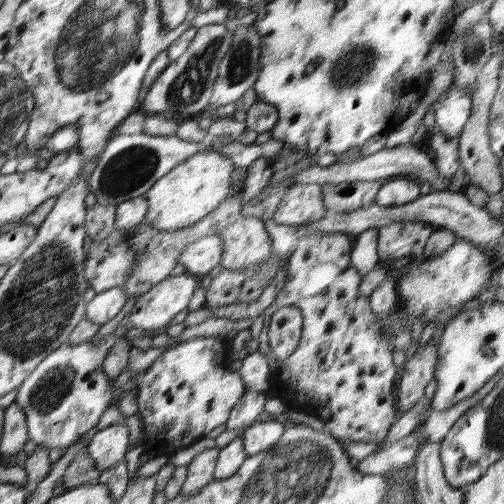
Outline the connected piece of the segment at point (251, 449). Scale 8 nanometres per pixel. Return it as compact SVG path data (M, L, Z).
M274 419L250 425L241 435L246 455L266 453L280 442L284 431L284 425Z

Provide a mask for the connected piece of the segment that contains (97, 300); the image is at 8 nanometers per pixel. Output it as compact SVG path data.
M124 287L97 293L88 306L88 319L100 325L114 320L126 306L129 294Z

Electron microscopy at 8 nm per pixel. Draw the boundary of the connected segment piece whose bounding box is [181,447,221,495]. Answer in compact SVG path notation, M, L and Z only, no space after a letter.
M217 447L198 454L189 464L190 472L181 493L187 495L198 494L211 482L216 481L215 470L219 465L220 458L221 449Z

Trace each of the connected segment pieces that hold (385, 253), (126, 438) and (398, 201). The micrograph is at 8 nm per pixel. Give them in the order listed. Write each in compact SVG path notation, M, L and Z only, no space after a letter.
M400 220L378 229L377 254L380 261L422 254L436 229L424 221Z
M124 422L99 430L89 443L88 452L97 462L102 472L120 461L124 461L130 452L130 432L132 427Z
M385 180L375 198L375 205L400 207L417 200L420 194L420 183L408 180Z

